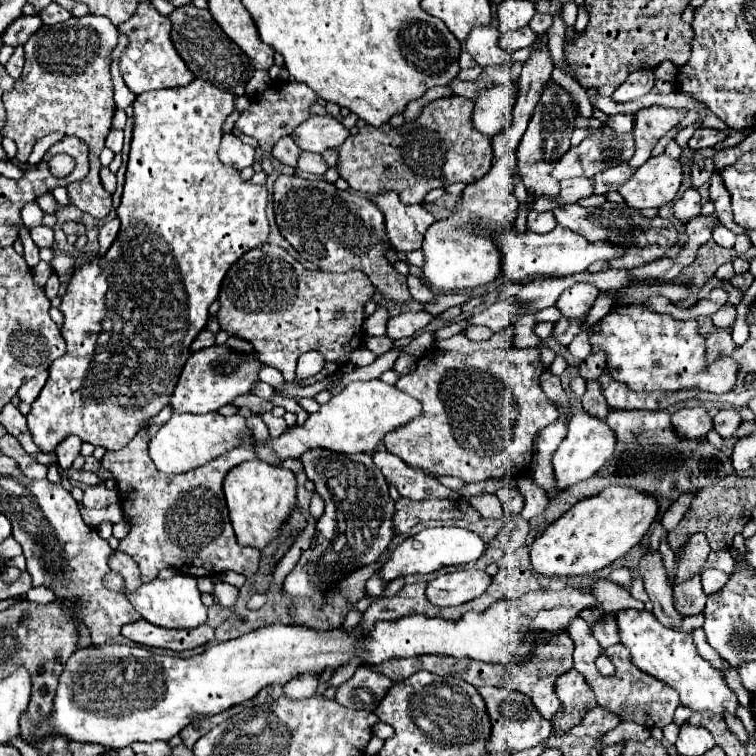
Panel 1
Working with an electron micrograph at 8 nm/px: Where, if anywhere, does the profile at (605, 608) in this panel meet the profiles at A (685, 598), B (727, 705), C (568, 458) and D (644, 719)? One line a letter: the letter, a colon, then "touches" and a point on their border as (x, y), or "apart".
A: apart
B: touches (632, 608)
C: apart
D: touches (585, 620)

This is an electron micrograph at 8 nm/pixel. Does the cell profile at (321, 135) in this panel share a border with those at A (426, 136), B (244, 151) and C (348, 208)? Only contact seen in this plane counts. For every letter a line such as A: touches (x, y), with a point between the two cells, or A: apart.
A: touches (343, 142)
B: apart
C: apart

